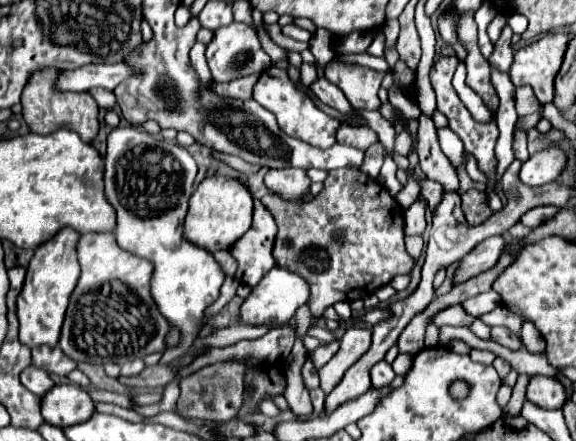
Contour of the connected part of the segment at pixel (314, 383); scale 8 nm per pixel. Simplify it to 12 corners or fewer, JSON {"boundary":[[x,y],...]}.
{"boundary":[[311,359],[303,365],[307,389],[319,387],[319,375]]}

